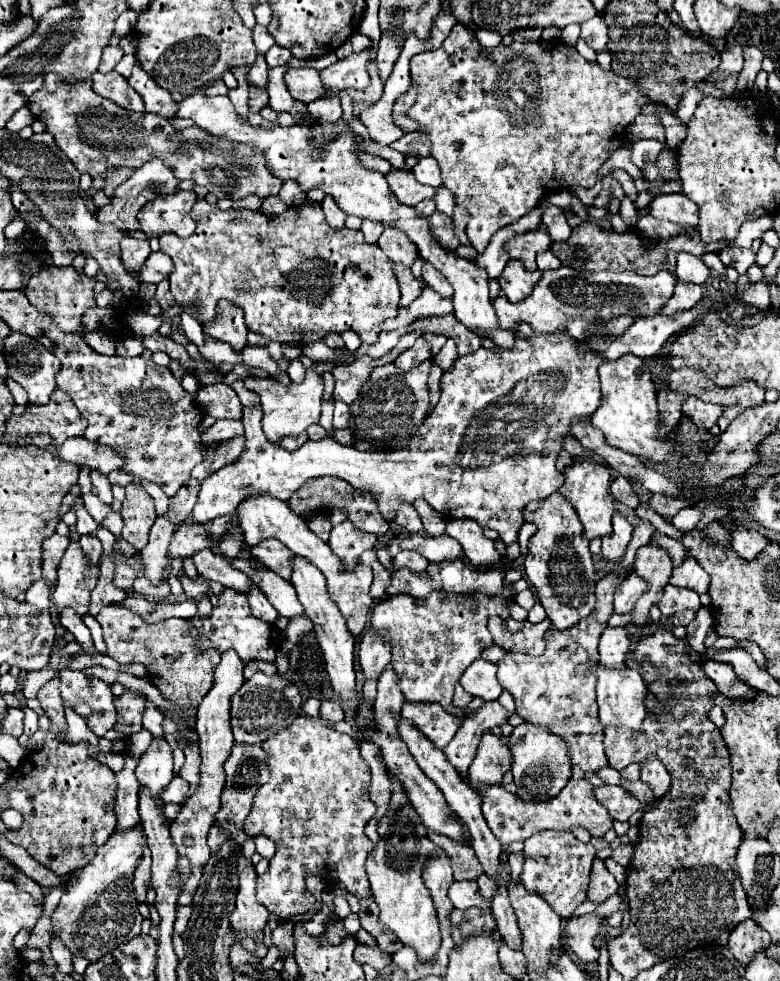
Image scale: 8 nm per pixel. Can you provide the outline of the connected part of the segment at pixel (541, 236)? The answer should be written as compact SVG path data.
M541 223L535 231L529 231L525 235L515 237L511 243L507 243L507 251L511 253L511 259L519 259L525 263L527 271L535 271L535 255L541 251L547 251L551 247L551 237L549 231L545 227L545 223Z

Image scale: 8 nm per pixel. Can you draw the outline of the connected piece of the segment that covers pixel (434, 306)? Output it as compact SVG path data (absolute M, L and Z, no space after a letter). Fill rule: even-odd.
M425 287L423 289L423 295L419 299L415 299L411 305L407 307L401 307L399 309L399 315L395 319L387 319L383 321L383 331L389 331L389 329L403 329L403 327L409 327L415 319L419 317L429 317L429 315L447 315L447 313L453 313L453 307L451 307L451 299L443 299L443 295L435 293L435 289L431 287Z

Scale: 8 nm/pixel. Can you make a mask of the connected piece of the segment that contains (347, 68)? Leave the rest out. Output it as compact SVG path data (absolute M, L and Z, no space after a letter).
M369 51L363 53L351 53L347 59L341 59L327 69L321 71L323 85L327 87L327 95L337 95L345 87L353 89L365 89L369 85L369 75L367 75L367 61L369 61Z

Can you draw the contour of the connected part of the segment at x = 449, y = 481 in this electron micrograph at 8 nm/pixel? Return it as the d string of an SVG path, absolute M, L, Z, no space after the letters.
M617 315L607 323L595 323L587 331L587 339L573 339L565 331L543 333L523 339L515 335L515 345L511 349L503 347L481 347L479 351L457 357L453 367L441 377L441 399L425 419L423 429L419 429L407 447L389 453L363 453L353 447L343 447L331 437L321 441L305 441L299 449L287 451L281 445L267 441L261 429L261 407L243 409L245 425L245 449L235 459L235 463L221 467L201 485L199 501L191 513L195 523L207 523L215 517L229 515L235 507L247 499L247 495L271 495L287 501L307 479L315 477L339 477L351 483L355 489L369 491L379 503L381 515L391 521L399 505L413 505L417 497L423 497L435 511L449 519L465 517L475 519L481 527L491 527L499 533L505 545L517 541L519 529L523 525L523 507L533 499L545 499L563 485L563 475L557 471L555 461L563 445L563 437L569 435L569 425L573 419L591 417L601 401L601 385L597 369L605 361L603 355L595 351L579 351L581 343L591 339L613 339L631 327L637 317Z

